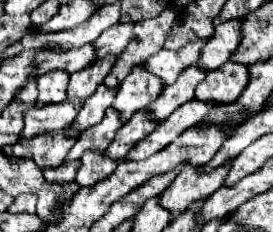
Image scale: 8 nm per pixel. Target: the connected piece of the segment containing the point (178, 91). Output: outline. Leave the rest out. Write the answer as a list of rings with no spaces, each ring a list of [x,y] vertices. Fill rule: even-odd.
[[[189,66],[187,70],[183,70],[183,74],[179,74],[179,78],[173,84],[165,86],[163,94],[159,94],[159,98],[149,106],[151,114],[155,114],[155,118],[163,120],[163,118],[167,118],[167,114],[177,110],[185,102],[189,102],[195,96],[195,88],[199,86],[199,82],[203,82],[205,74],[207,74],[207,70],[203,70],[199,66]]]

